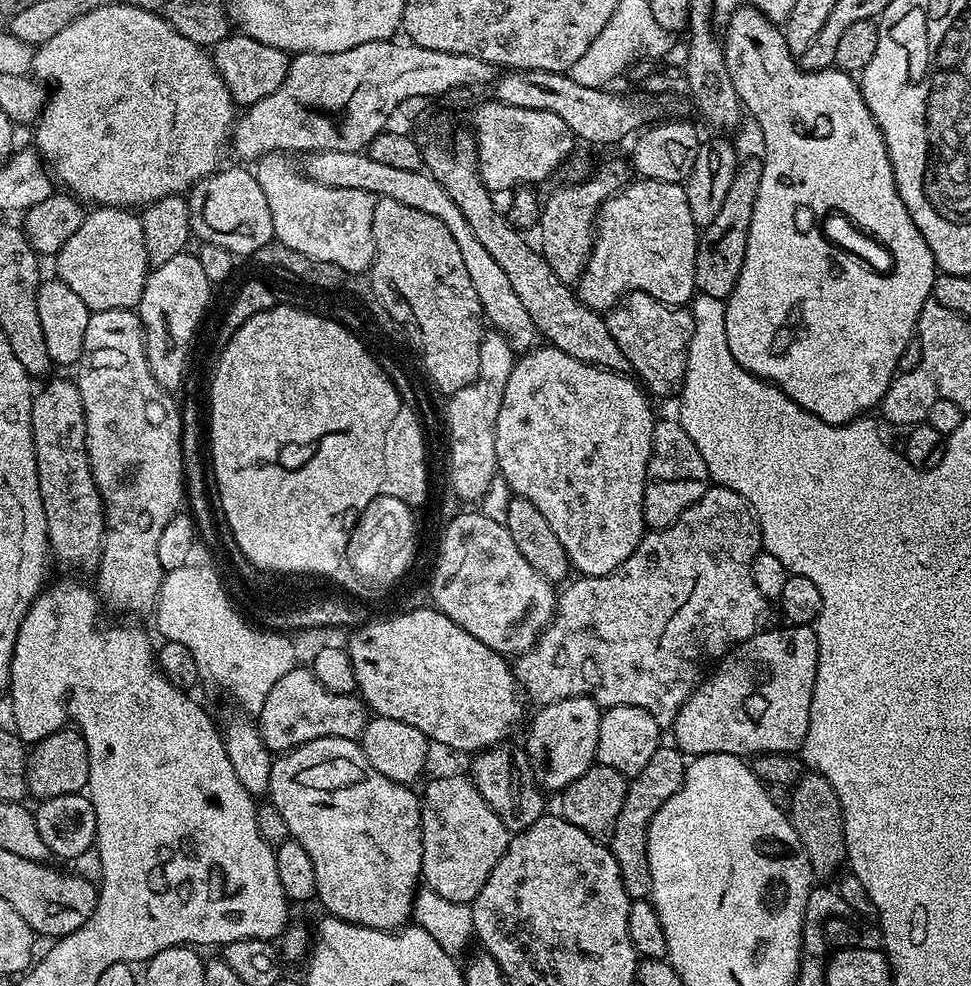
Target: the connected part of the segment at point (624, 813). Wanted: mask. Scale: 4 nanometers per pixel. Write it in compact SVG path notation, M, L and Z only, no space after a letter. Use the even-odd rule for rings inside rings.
M662 746L654 750L654 755L636 776L628 780L626 802L622 802L622 810L618 813L618 823L614 825L614 834L610 847L618 862L618 870L622 874L622 886L626 886L629 900L647 900L652 895L652 879L650 878L650 858L648 857L648 827L658 810L662 810L662 802L670 798L684 785L685 753L675 746Z

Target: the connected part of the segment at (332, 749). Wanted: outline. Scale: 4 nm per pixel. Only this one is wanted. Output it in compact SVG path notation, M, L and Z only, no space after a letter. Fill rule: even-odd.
M337 736L314 738L273 759L267 795L286 818L291 839L297 840L302 850L310 854L310 862L314 862L316 896L324 903L327 915L383 932L399 930L409 923L422 880L422 800L412 791L409 785L378 774L356 740Z

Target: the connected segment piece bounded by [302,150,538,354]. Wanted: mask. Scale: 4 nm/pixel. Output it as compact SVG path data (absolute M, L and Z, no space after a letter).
M326 150L325 152L309 152L303 157L302 172L315 184L346 190L366 190L377 198L402 202L406 206L421 208L426 214L434 214L454 234L454 242L458 242L458 250L462 250L462 262L470 273L470 282L474 282L474 290L478 290L481 313L487 323L495 331L500 332L508 340L513 353L523 354L538 344L538 333L530 314L526 314L526 306L522 306L522 298L514 294L514 286L510 286L510 278L506 278L502 266L490 258L486 246L478 242L478 234L470 230L470 222L458 210L454 198L446 194L442 182L438 182L427 170L398 170L394 166L386 166L370 158L364 152L343 152L342 150Z

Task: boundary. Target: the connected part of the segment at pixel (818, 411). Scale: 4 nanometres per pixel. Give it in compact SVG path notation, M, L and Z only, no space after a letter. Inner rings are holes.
M754 7L738 8L726 23L726 30L728 33L722 36L726 69L734 89L737 90L743 111L747 115L749 112L756 119L760 136L764 139L761 186L758 188L753 218L750 219L745 260L742 262L737 284L727 296L724 305L726 342L730 342L730 354L734 354L734 362L738 362L738 366L759 376L761 380L775 384L794 402L798 402L798 406L822 418L822 422L848 424L851 420L863 417L867 408L875 409L883 400L890 382L898 375L898 358L902 355L902 350L906 350L906 342L916 336L916 323L922 306L933 295L932 287L936 284L936 276L938 277L936 259L934 254L930 254L926 238L922 238L918 226L914 226L914 218L910 218L898 194L884 135L876 125L876 119L870 114L864 95L860 93L859 83L849 73L842 72L835 66L817 72L804 71L797 57L792 55L790 46L786 46L783 31Z

